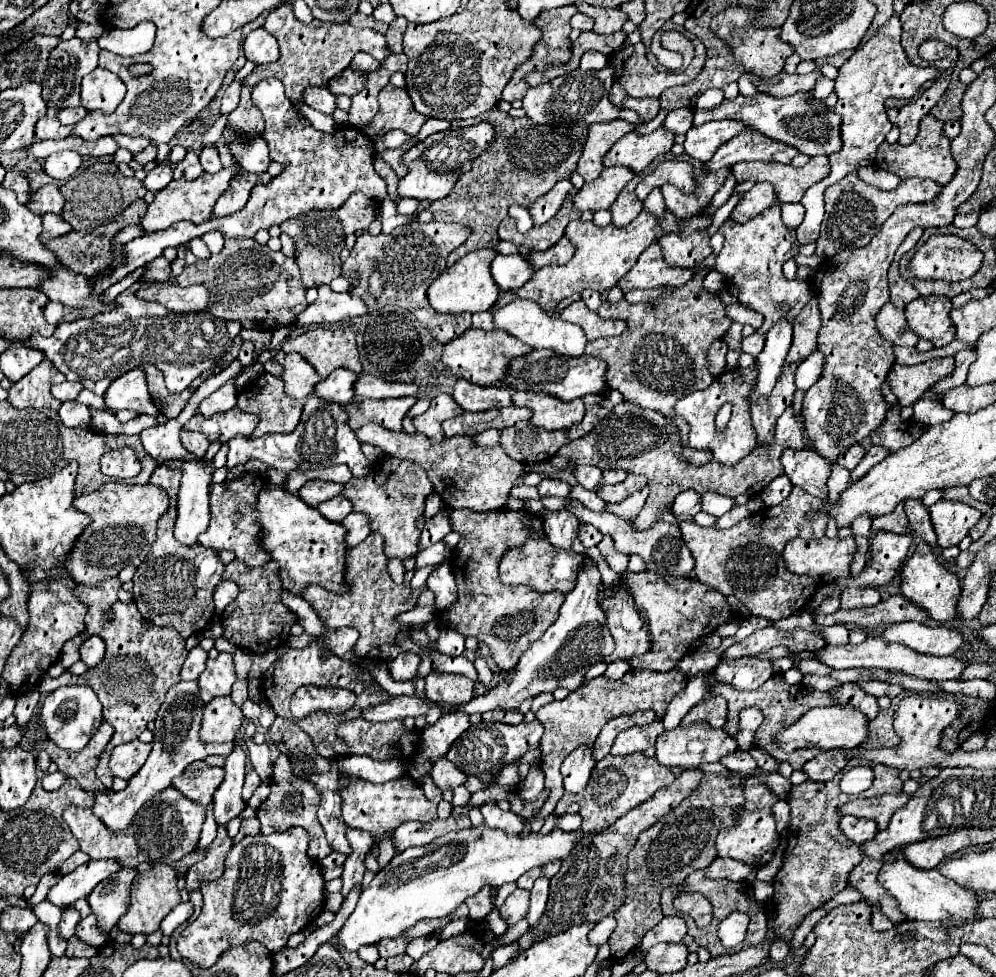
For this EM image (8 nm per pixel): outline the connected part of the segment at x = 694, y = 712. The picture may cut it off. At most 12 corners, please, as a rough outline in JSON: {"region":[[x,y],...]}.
{"region":[[722,696],[696,704],[682,726],[706,722],[724,728],[728,704]]}

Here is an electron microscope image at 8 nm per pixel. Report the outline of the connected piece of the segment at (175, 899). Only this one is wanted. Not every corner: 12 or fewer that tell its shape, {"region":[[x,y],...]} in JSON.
{"region":[[156,864],[134,878],[118,928],[152,934],[178,904],[176,872]]}

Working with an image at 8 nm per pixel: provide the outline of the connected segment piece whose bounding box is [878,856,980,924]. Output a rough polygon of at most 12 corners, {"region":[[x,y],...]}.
{"region":[[884,864],[908,920],[974,922],[980,898],[938,870]]}

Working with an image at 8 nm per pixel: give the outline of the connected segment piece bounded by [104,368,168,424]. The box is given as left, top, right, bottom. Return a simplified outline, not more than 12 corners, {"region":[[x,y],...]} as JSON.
{"region":[[134,368],[114,380],[104,394],[106,406],[167,417],[156,410],[146,374]]}

